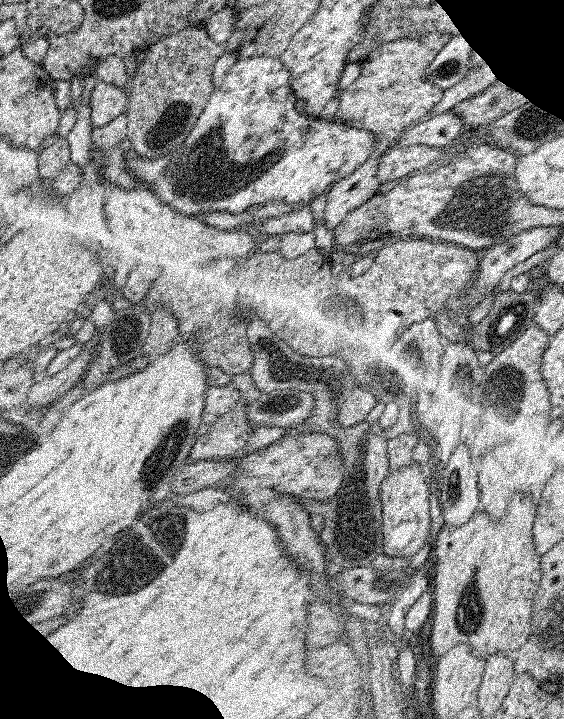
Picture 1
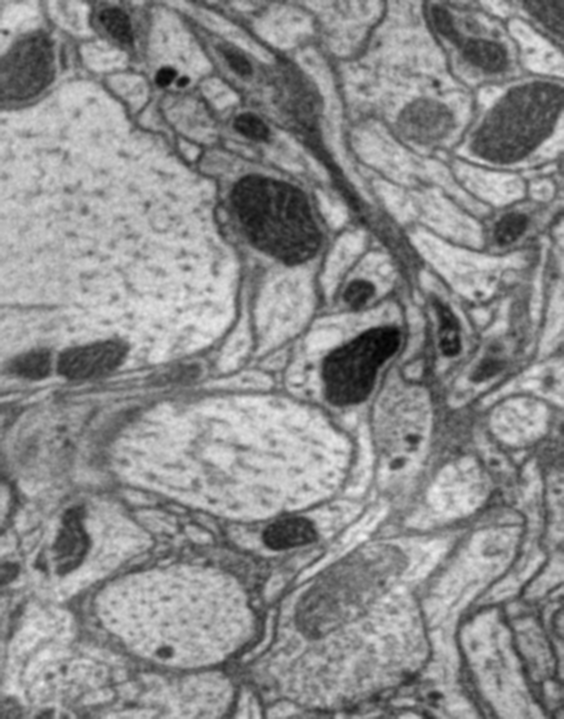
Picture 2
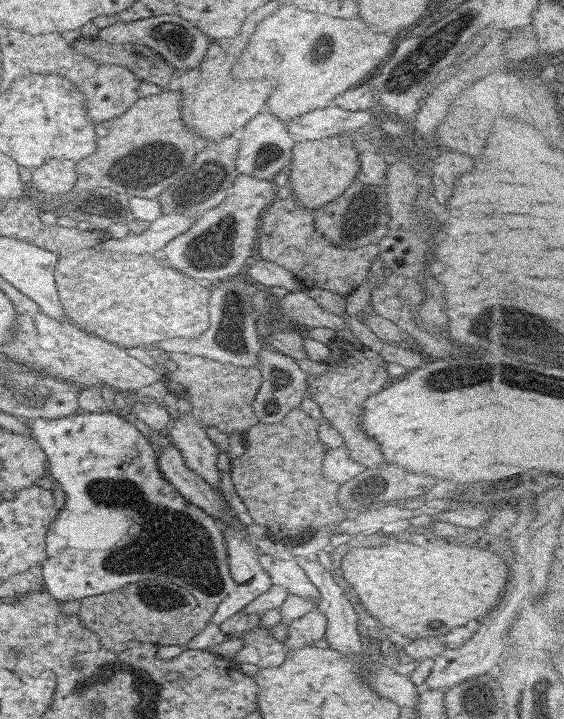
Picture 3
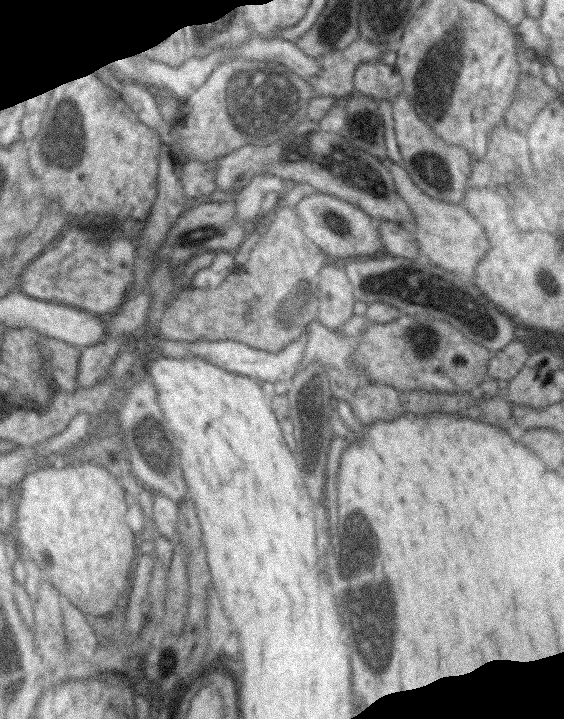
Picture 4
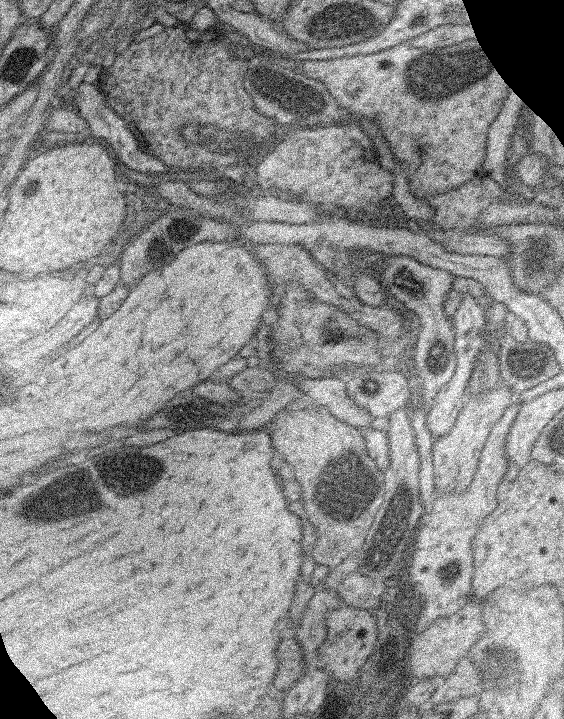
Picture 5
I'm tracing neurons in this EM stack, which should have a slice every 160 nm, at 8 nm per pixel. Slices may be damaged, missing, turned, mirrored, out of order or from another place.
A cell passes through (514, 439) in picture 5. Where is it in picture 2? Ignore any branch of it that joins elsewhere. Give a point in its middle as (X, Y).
(497, 188)

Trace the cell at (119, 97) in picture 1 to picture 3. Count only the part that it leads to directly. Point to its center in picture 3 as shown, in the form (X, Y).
(260, 650)

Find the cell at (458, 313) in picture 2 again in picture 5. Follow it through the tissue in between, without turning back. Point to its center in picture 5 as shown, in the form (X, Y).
(423, 291)

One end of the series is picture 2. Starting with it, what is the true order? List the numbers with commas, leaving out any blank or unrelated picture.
2, 5, 4, 1, 3

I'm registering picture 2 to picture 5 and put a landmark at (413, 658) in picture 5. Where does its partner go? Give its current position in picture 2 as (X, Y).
(227, 26)

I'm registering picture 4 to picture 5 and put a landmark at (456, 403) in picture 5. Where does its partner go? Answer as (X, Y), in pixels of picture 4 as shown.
(370, 204)

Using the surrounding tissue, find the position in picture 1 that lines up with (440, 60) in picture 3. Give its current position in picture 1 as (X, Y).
(388, 687)

